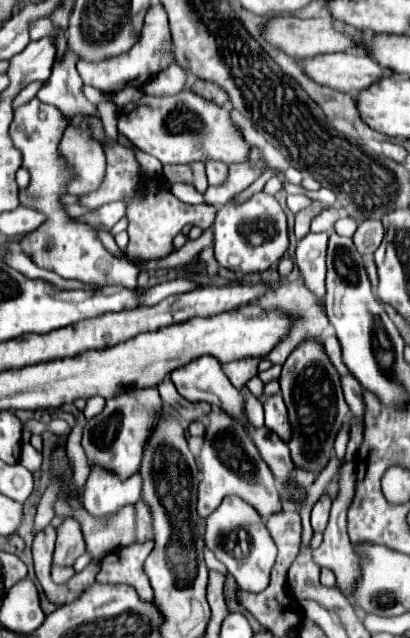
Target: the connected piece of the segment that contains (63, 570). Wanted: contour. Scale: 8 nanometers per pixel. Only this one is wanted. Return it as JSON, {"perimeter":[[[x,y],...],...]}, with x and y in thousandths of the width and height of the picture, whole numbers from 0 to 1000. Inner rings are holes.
{"perimeter":[[[129,886],[124,901],[129,901],[129,911],[134,911],[134,914],[163,914],[163,911],[183,901],[183,895],[168,892],[168,889],[134,889],[134,886]]]}

